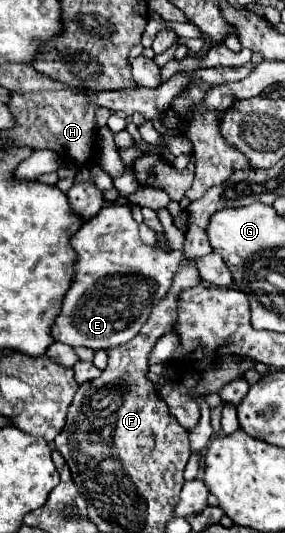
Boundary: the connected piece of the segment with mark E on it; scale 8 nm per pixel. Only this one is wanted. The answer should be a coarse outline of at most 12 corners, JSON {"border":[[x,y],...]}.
{"border":[[129,207],[71,237],[51,335],[111,349],[139,333],[185,263],[141,245]]}

